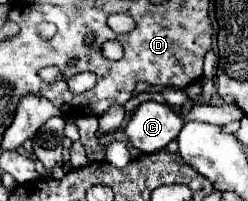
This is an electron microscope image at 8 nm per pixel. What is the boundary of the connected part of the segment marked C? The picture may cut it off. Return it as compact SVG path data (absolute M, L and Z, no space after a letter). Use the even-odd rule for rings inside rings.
M145 101L133 113L125 133L139 151L155 153L177 139L183 125L185 111L175 113L167 103Z

